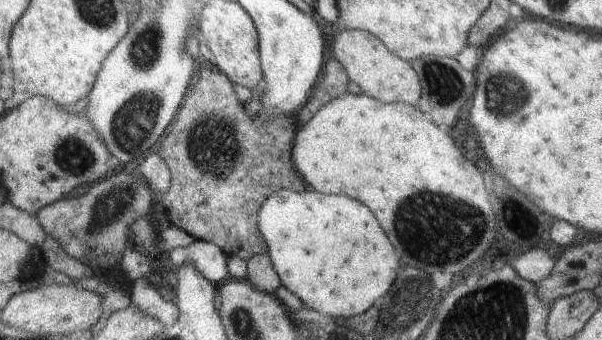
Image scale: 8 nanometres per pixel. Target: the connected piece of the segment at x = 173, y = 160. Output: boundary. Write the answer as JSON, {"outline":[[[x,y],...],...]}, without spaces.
{"outline":[[[206,62],[198,63],[191,92],[187,92],[179,116],[171,122],[157,149],[169,164],[172,175],[171,190],[160,197],[160,207],[169,217],[170,224],[185,230],[195,239],[217,244],[228,257],[249,261],[253,256],[268,252],[267,242],[259,230],[262,206],[279,190],[303,192],[305,180],[293,166],[295,124],[287,114],[249,114],[243,102],[233,92],[233,84],[218,68]]]}

